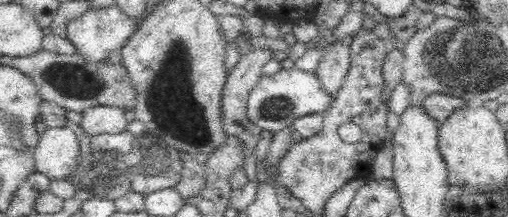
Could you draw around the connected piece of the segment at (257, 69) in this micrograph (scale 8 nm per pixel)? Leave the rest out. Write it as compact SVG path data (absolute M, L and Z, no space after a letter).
M265 46L253 49L253 51L241 55L237 65L227 74L225 87L223 90L223 99L221 99L221 110L223 110L224 120L225 120L225 132L230 136L235 136L238 141L240 141L241 148L243 148L243 165L244 175L248 179L253 179L253 181L258 181L256 175L256 155L254 154L257 141L261 139L261 133L263 129L259 127L256 123L253 123L247 116L247 107L249 95L251 95L251 90L253 87L259 83L262 77L261 69L263 65L267 65L271 59L273 59L273 49Z

